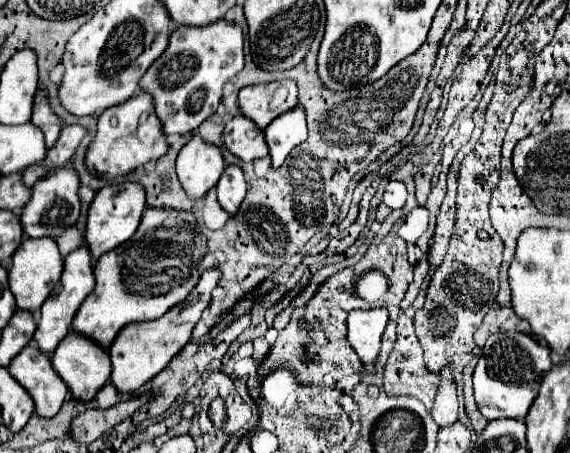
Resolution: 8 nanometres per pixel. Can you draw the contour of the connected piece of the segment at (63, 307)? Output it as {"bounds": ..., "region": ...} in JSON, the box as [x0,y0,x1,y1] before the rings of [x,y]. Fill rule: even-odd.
{"bounds":[33,247,95,353],"region":[[[79,247],[77,251],[69,253],[65,259],[63,259],[63,273],[61,273],[61,289],[59,293],[51,297],[47,297],[47,301],[41,305],[41,319],[37,323],[37,331],[33,335],[37,347],[43,351],[43,353],[53,353],[57,349],[57,345],[61,343],[61,339],[69,333],[69,327],[71,327],[71,321],[77,313],[77,309],[81,307],[81,301],[91,293],[95,285],[95,279],[93,279],[93,267],[91,267],[91,255],[87,251],[87,247]]]}

